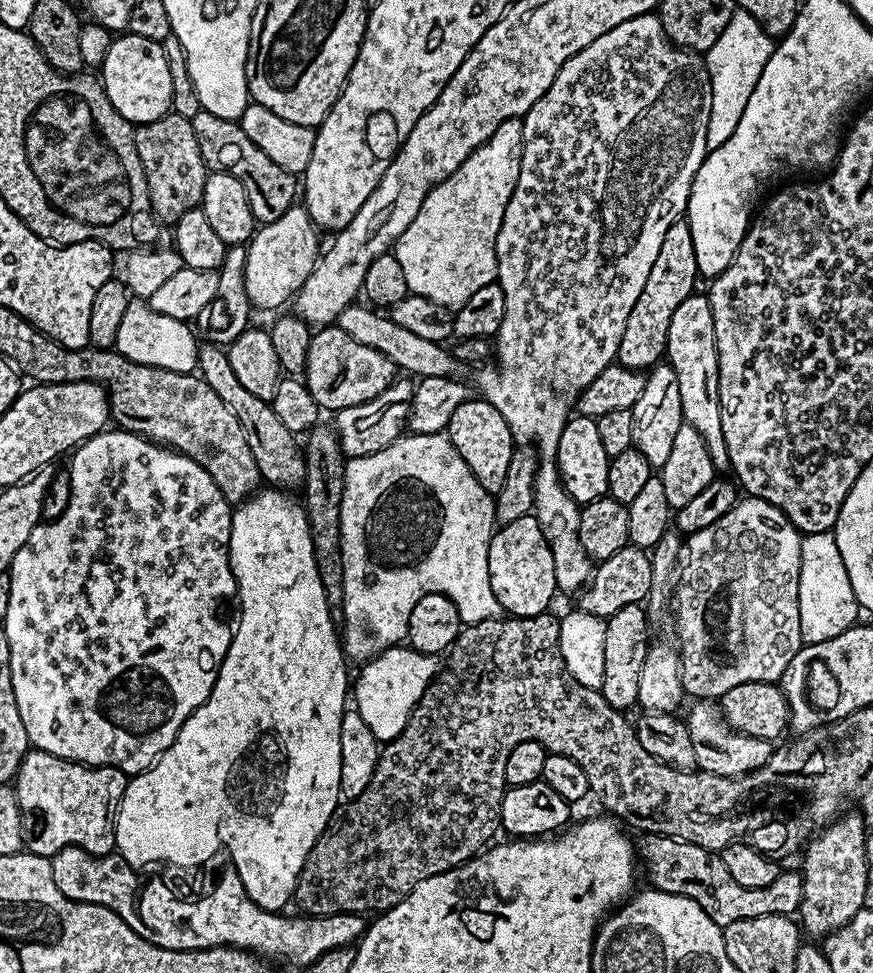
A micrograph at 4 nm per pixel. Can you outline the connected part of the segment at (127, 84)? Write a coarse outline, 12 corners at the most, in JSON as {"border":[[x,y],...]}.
{"border":[[115,37],[98,69],[133,126],[172,111],[163,43]]}

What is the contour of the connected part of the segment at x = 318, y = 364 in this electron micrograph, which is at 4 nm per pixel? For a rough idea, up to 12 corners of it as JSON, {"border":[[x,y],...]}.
{"border":[[342,328],[313,331],[302,379],[321,410],[370,402],[396,364]]}

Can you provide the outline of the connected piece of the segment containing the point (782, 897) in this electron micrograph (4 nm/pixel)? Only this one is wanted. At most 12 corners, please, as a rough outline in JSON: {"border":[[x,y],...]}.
{"border":[[644,834],[638,856],[655,891],[698,902],[716,924],[792,916],[802,880],[765,888],[730,878],[717,853]]}

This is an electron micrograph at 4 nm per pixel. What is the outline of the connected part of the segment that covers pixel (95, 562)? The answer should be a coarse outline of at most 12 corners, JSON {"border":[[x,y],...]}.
{"border":[[103,430],[8,569],[35,751],[144,772],[232,641],[233,505]]}

